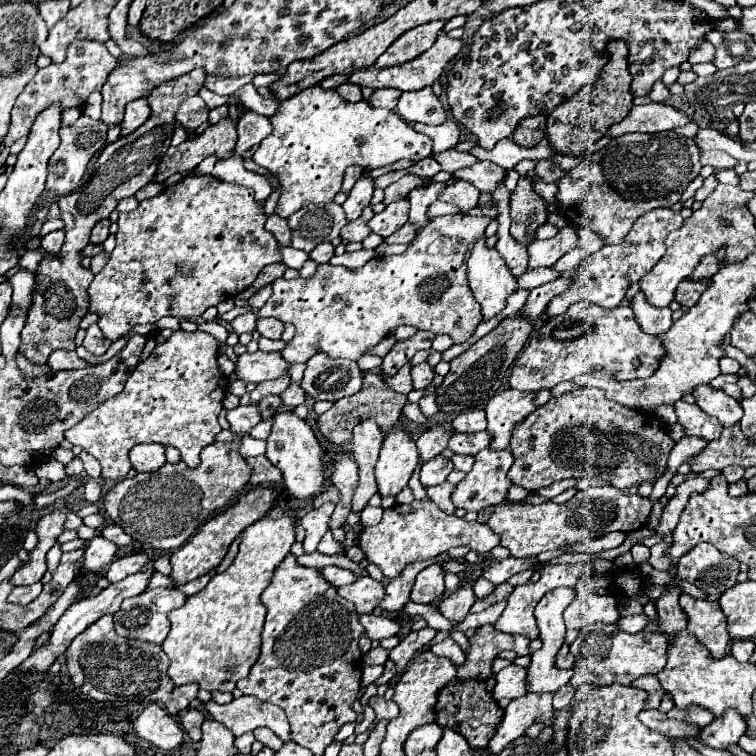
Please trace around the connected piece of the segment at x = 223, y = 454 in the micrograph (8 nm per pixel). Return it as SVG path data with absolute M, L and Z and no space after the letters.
M233 440L229 444L213 442L207 448L203 448L201 464L197 468L189 468L183 462L177 462L177 464L161 466L157 472L145 472L145 474L137 474L135 478L123 478L103 496L103 504L107 516L117 526L121 526L127 534L131 534L135 540L143 542L153 550L173 552L179 546L183 546L199 530L199 526L213 516L213 512L227 508L227 504L235 500L235 496L245 488L249 476L251 476L251 468L247 466L245 458L239 454L239 440Z

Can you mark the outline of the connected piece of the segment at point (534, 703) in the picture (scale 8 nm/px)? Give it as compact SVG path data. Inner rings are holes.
M527 694L523 698L511 700L509 706L505 708L505 714L503 714L493 738L489 740L487 750L491 754L497 754L509 742L523 736L531 724L535 724L535 722L549 724L549 720L553 716L551 698L553 698L553 694Z

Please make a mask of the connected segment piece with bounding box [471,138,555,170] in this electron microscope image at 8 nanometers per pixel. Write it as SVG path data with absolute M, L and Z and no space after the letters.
M505 138L505 140L497 142L493 150L483 150L481 146L475 146L471 150L471 154L475 154L479 160L491 160L491 162L499 164L501 168L511 170L521 160L543 160L543 158L551 158L555 152L551 150L547 138L541 140L541 144L537 144L535 148L517 146L511 138Z

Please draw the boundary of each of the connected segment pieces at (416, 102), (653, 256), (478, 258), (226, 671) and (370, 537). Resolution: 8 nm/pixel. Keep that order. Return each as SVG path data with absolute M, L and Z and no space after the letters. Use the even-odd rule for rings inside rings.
M431 86L415 92L403 92L399 104L395 106L395 112L407 122L423 122L435 126L445 122L443 104L439 102L439 98L433 96Z
M657 208L641 216L629 232L629 240L621 246L603 246L599 252L591 254L581 266L577 266L575 276L571 278L571 286L567 292L555 296L547 306L547 316L563 314L571 304L589 300L603 308L615 308L623 302L629 286L639 282L663 256L665 238L669 232L683 226L683 216L675 214L671 208Z
M485 238L477 240L467 260L467 280L475 300L481 304L483 322L495 318L505 300L517 290L517 280L495 248L485 246Z
M289 516L257 520L243 530L233 564L169 614L171 632L161 648L171 660L169 676L177 686L197 682L201 690L233 692L237 680L247 676L259 656L259 636L265 620L265 606L259 596L271 584L275 568L289 554L293 542L295 526Z
M413 500L411 504L395 504L385 510L385 516L377 526L363 528L359 534L359 548L363 550L365 558L377 564L383 576L389 580L397 578L405 566L419 560L435 558L453 546L469 546L479 554L487 554L497 544L499 536L491 532L487 524L467 522L463 518L457 518L455 514L447 516L431 500Z

